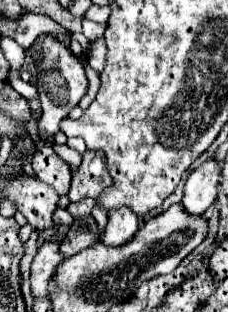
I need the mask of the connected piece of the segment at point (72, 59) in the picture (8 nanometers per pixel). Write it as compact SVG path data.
M40 36L32 46L30 52L36 60L36 74L38 74L38 92L40 92L40 106L42 116L38 120L38 138L42 142L52 142L56 132L60 130L60 122L68 118L70 110L86 96L88 92L88 78L84 68L78 64L78 58L54 36Z

